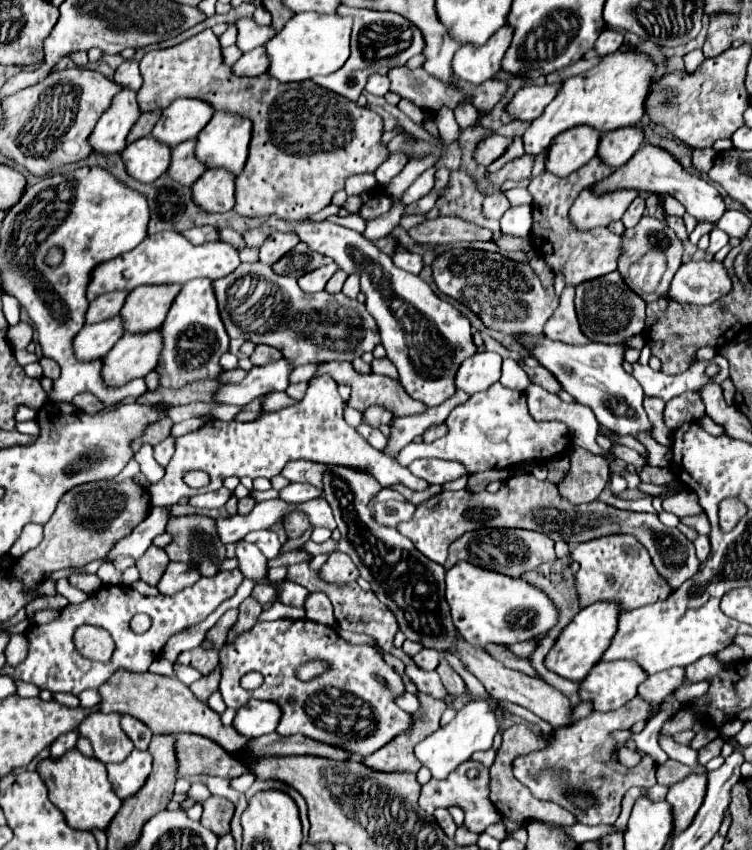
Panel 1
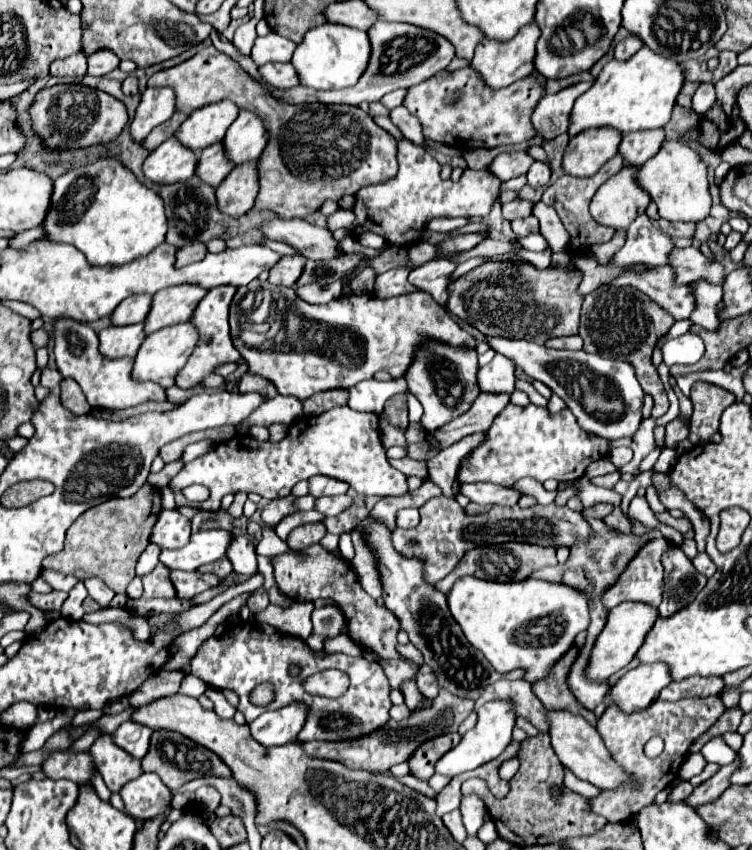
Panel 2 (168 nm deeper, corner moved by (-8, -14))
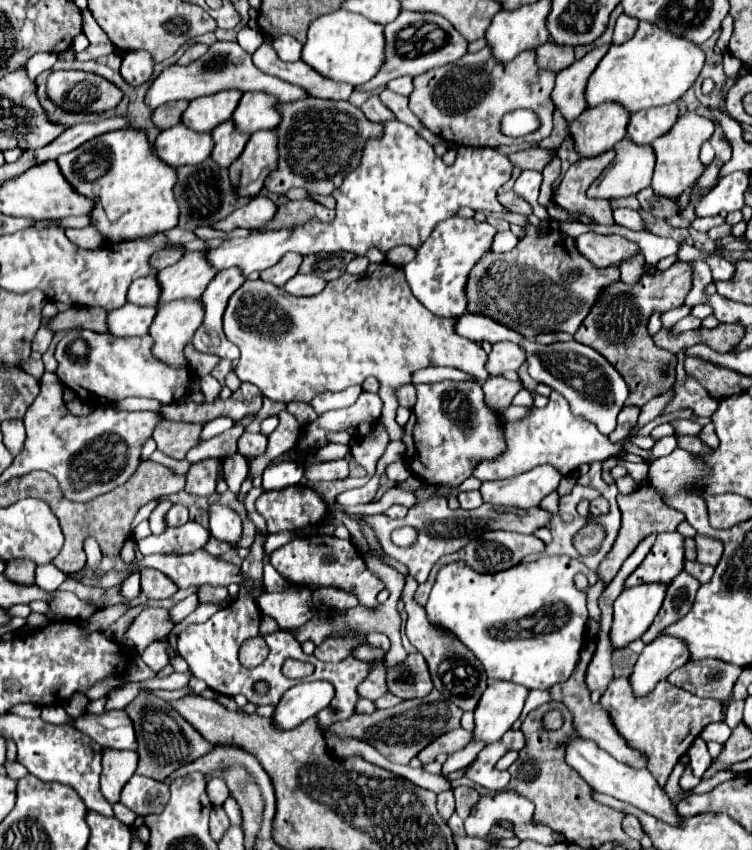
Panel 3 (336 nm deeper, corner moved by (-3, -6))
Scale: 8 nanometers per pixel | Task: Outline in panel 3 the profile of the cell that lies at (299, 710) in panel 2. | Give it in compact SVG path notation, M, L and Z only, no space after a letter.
M309 681L291 687L283 699L275 705L271 717L273 727L279 731L295 729L305 719L315 717L333 699L333 685L327 681Z

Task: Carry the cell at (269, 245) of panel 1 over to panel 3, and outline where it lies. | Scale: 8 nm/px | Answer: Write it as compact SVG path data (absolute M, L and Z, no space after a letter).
M283 255L283 259L279 259L279 263L275 263L275 267L269 267L261 273L263 281L269 281L277 287L283 287L299 269L301 265L301 255Z

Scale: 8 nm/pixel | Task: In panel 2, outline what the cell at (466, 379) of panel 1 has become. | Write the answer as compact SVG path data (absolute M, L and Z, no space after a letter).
M496 355L486 367L478 369L478 383L482 391L514 391L516 365L504 355Z

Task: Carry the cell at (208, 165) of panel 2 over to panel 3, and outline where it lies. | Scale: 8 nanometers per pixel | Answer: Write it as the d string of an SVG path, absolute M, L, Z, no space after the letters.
M225 121L223 125L215 127L211 131L211 137L213 137L211 159L215 159L219 167L229 167L241 155L245 143L249 141L249 135L241 135L233 127L233 121Z

